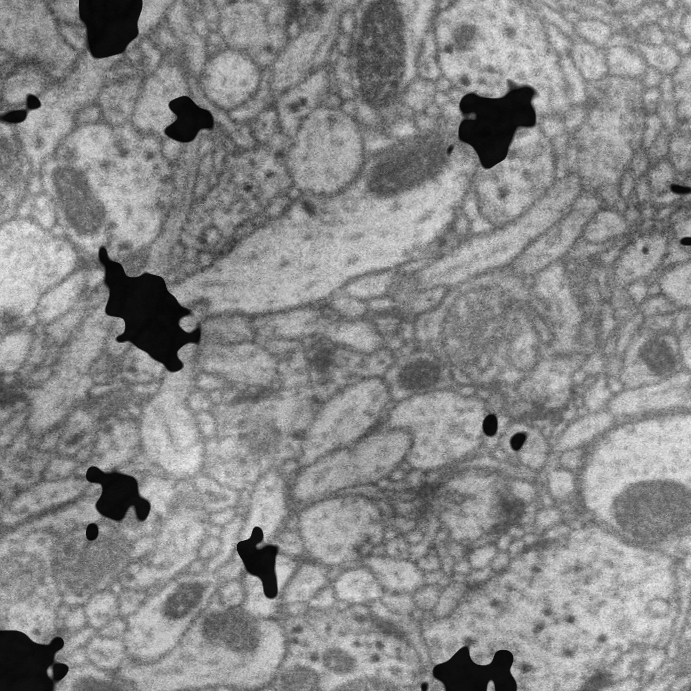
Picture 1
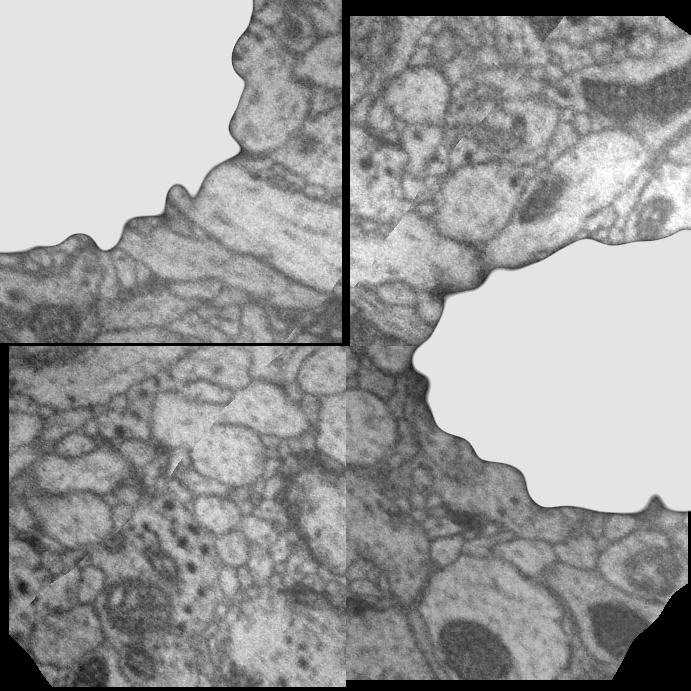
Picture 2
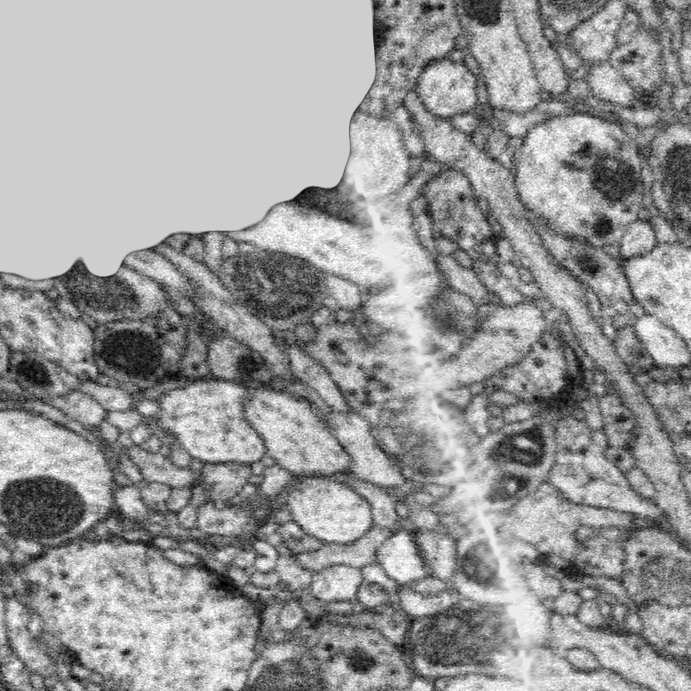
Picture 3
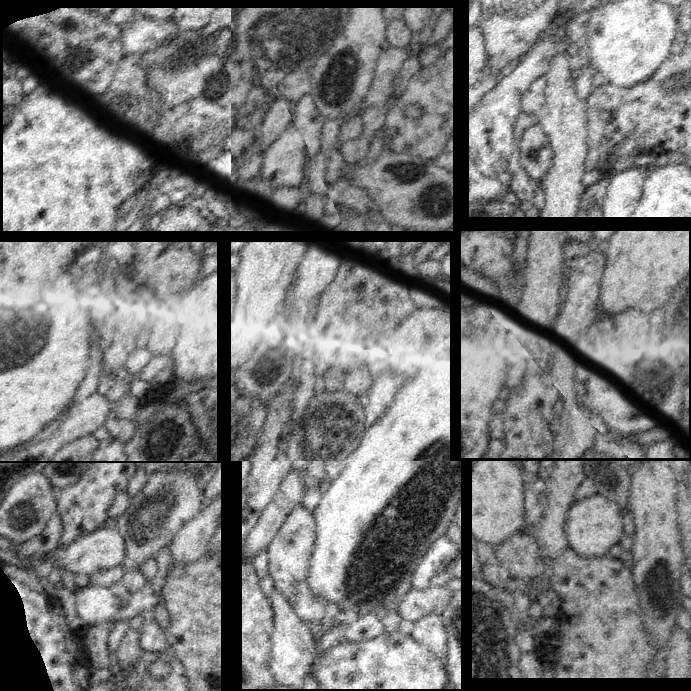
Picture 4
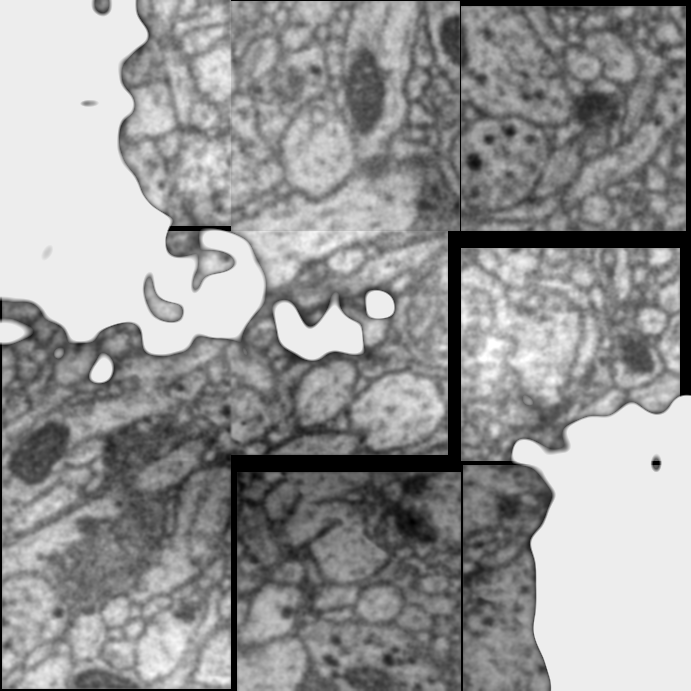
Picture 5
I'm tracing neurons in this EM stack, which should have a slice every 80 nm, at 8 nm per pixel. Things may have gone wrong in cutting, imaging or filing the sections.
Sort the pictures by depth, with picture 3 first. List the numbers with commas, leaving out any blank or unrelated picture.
3, 4, 1, 5, 2

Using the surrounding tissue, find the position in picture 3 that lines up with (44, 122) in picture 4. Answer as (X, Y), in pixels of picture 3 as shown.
(144, 669)

